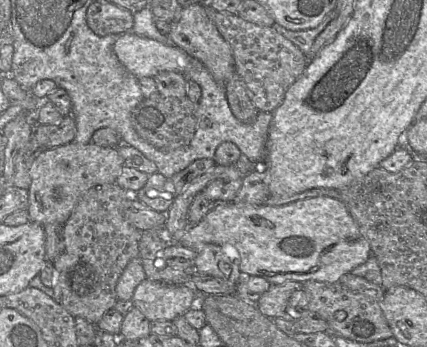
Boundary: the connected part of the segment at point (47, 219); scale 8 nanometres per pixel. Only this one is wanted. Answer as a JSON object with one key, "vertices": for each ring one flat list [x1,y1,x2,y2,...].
{"vertices":[[68,144,41,150,30,167,31,184,28,188,27,212,30,220,40,225,64,224,79,198,89,189,115,183,123,160,116,147,96,144]]}

